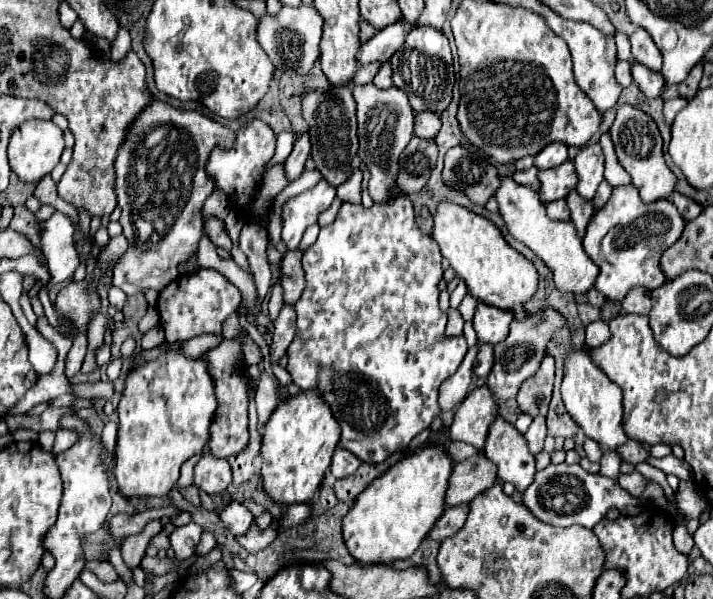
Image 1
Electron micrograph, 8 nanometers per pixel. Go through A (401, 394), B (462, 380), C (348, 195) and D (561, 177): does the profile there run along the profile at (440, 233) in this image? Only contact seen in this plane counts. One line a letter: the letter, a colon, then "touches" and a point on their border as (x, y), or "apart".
A: touches (437, 245)
B: apart
C: apart
D: apart

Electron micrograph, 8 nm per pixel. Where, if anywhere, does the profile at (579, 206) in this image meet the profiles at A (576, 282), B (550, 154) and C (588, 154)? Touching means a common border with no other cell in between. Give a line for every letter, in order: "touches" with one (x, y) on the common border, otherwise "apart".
A: touches (575, 229)
B: apart
C: touches (583, 196)

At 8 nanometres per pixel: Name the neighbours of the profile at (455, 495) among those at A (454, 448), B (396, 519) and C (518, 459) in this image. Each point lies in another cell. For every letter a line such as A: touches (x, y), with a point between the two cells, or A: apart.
A: touches (468, 457)
B: touches (448, 485)
C: touches (493, 463)

